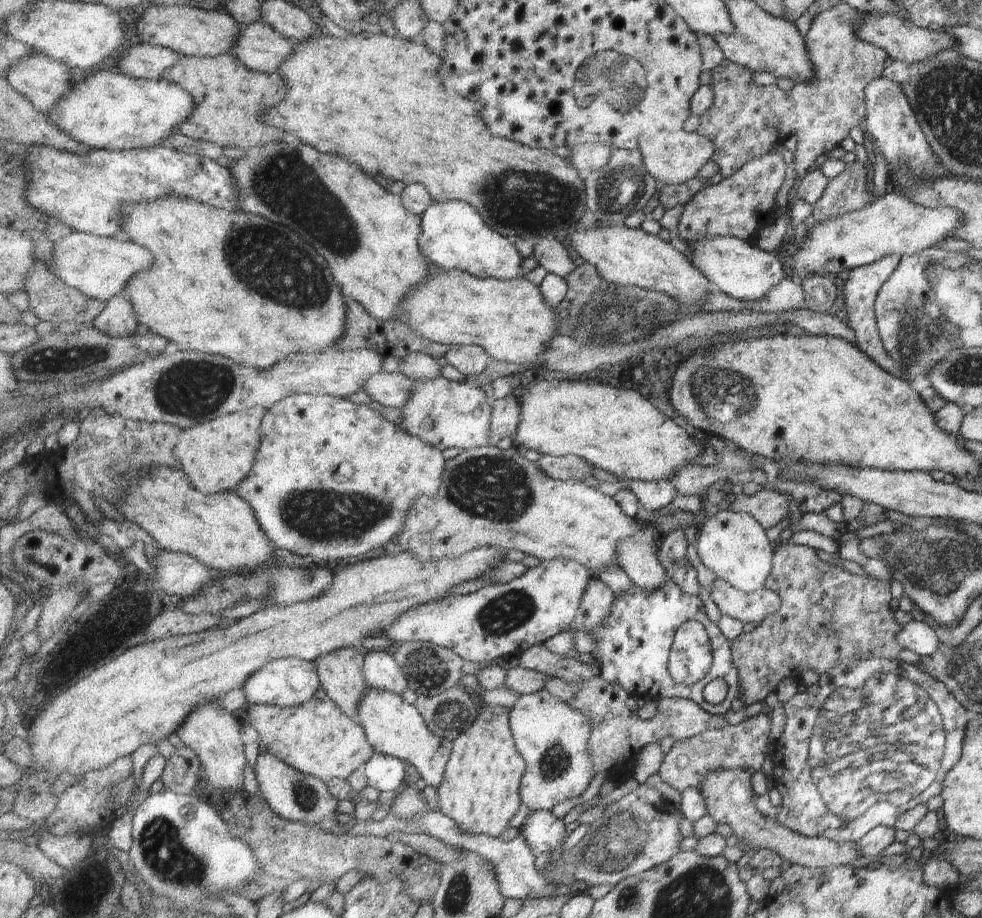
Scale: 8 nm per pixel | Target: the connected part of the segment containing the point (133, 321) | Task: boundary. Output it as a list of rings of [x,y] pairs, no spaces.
[[[125,294],[107,302],[105,310],[95,318],[92,326],[112,337],[130,337],[137,332],[137,316]]]

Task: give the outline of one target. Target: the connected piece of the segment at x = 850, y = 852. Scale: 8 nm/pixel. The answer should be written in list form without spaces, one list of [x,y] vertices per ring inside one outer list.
[[[745,769],[711,771],[710,774],[703,778],[701,787],[697,788],[703,800],[705,800],[707,810],[709,810],[707,816],[711,817],[717,825],[727,824],[737,841],[743,840],[745,846],[749,846],[752,850],[758,850],[759,848],[773,850],[777,856],[780,856],[782,860],[788,860],[791,865],[799,865],[808,869],[851,865],[854,858],[860,857],[860,850],[856,842],[838,843],[823,837],[804,837],[796,832],[791,832],[788,828],[775,822],[775,820],[760,815],[754,804],[754,793],[751,787],[752,774],[753,772],[746,771]]]

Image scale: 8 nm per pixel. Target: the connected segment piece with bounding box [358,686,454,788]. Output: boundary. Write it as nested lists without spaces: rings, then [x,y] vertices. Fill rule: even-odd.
[[[369,686],[358,706],[359,724],[363,725],[374,750],[410,762],[428,786],[438,786],[445,780],[446,766],[454,750],[453,741],[439,738],[425,726],[423,716],[401,694]]]

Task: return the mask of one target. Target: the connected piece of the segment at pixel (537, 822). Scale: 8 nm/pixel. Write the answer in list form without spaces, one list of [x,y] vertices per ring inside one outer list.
[[[529,810],[519,830],[535,856],[550,853],[565,838],[565,822],[551,814],[551,811]]]

